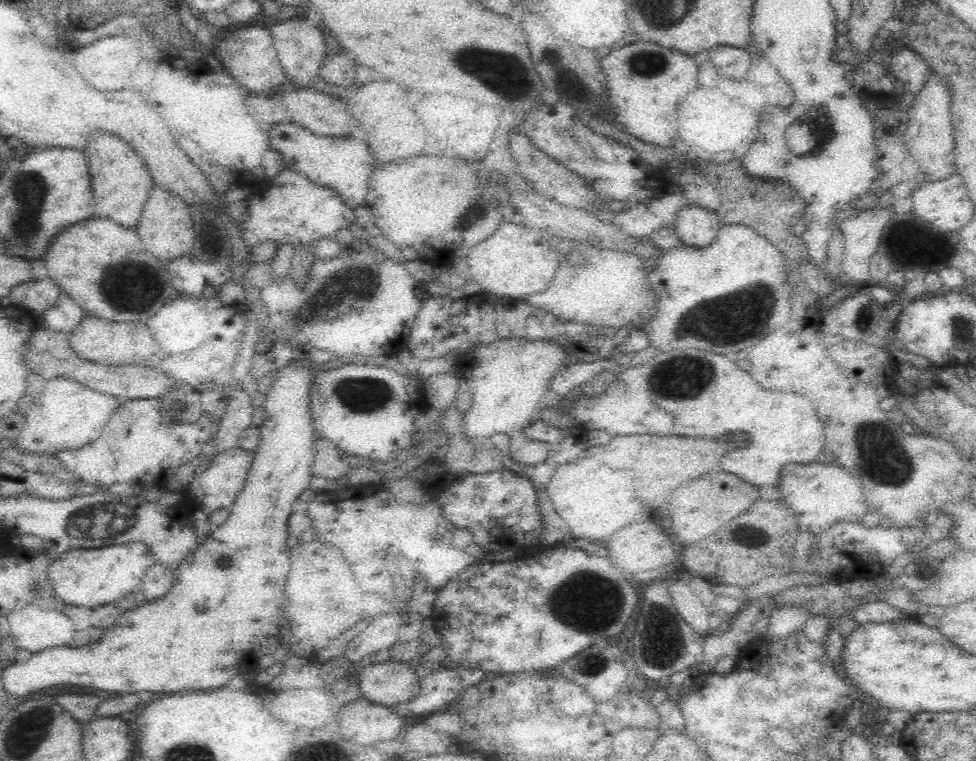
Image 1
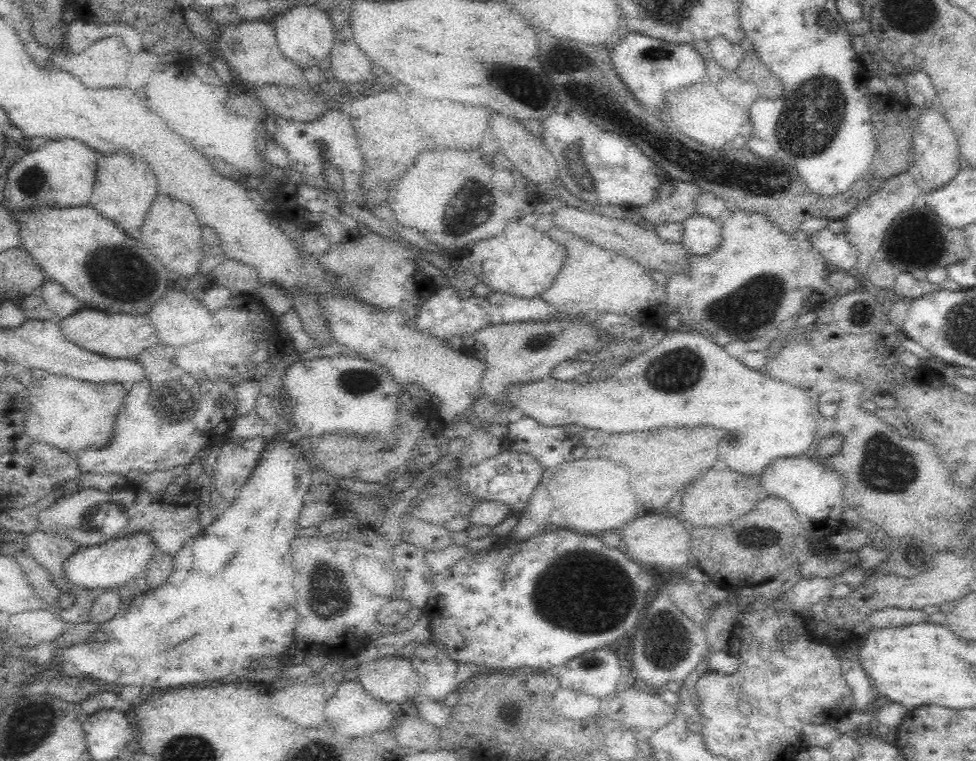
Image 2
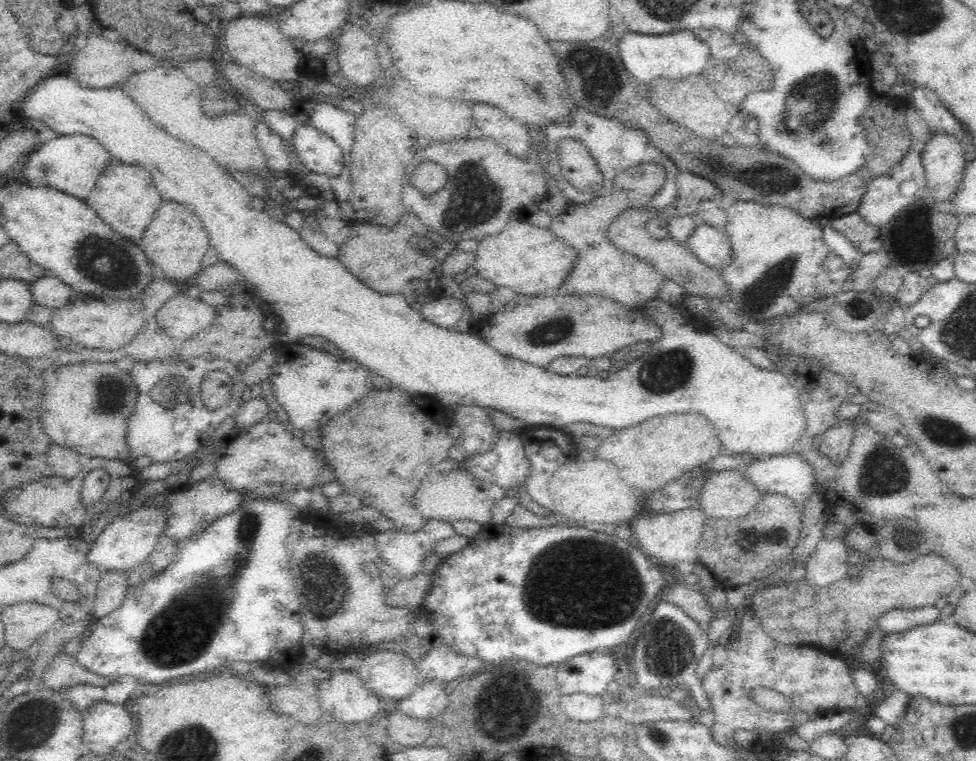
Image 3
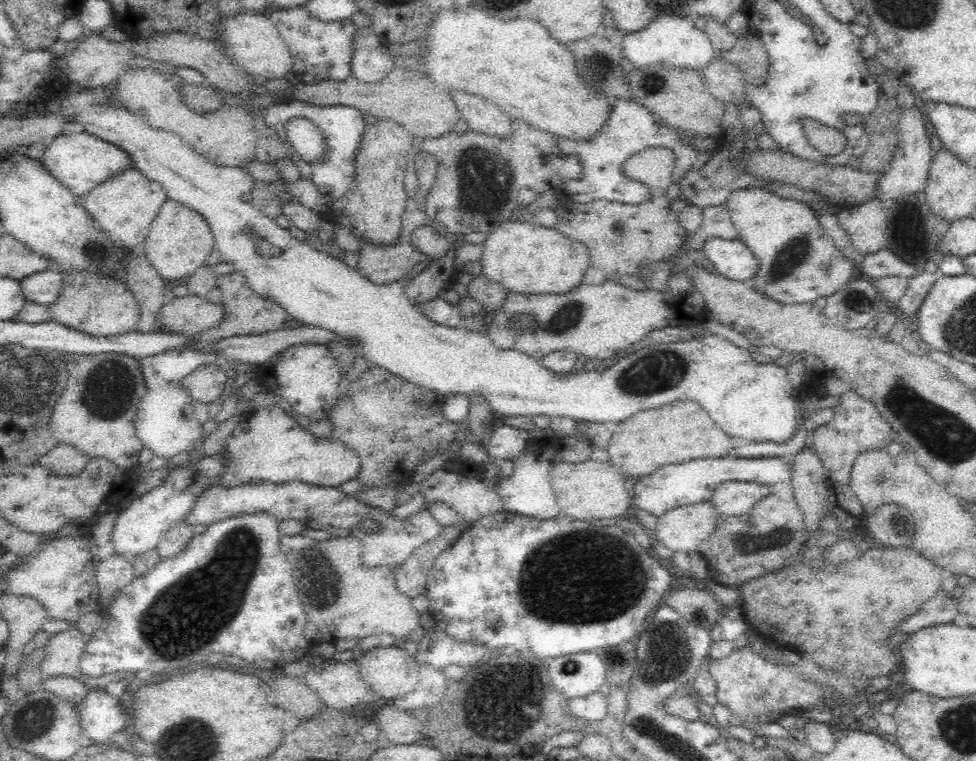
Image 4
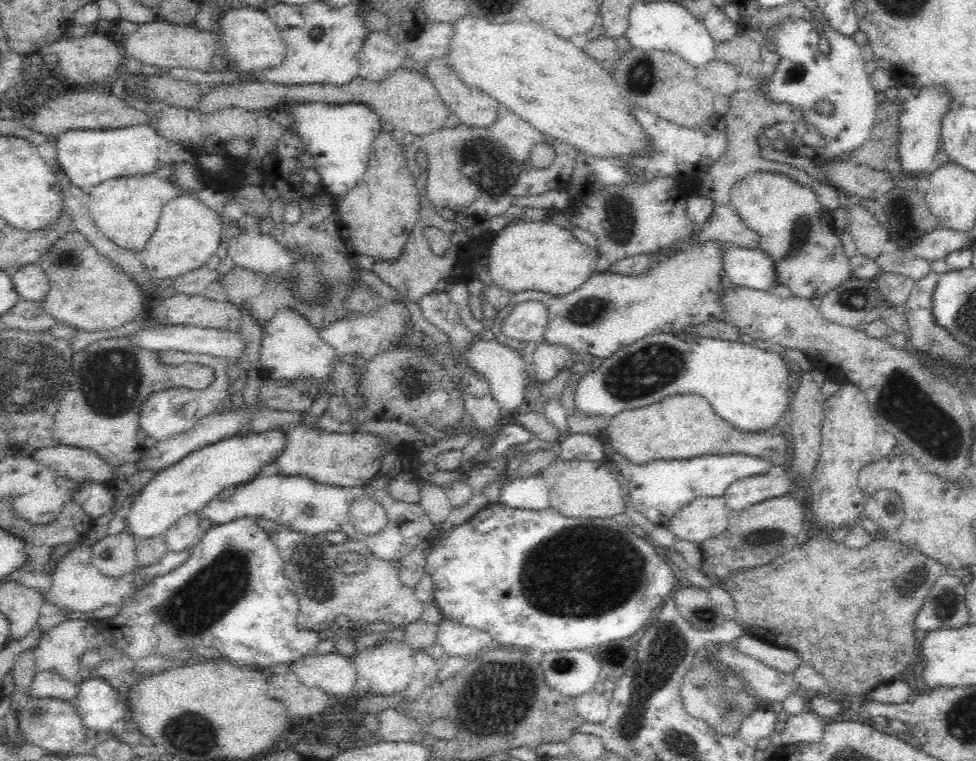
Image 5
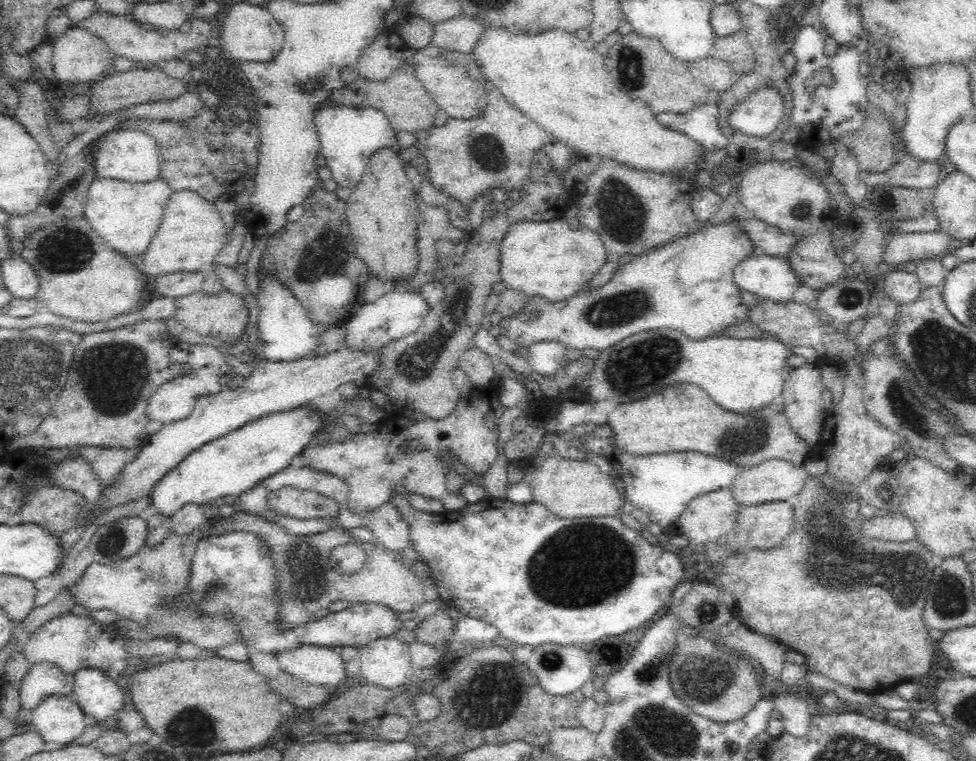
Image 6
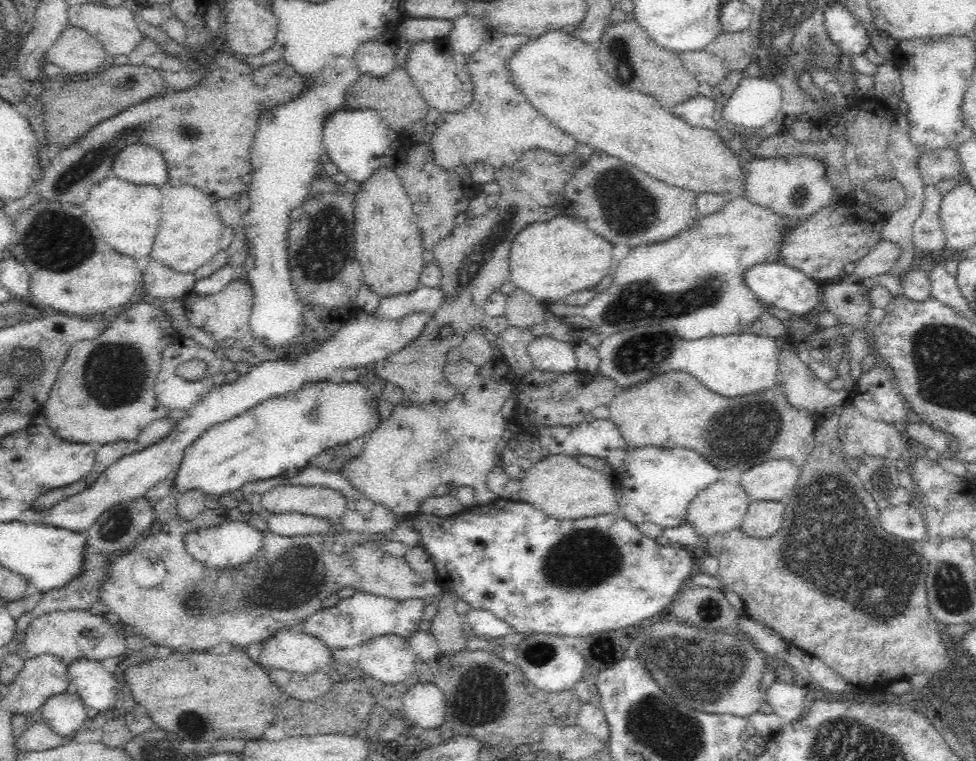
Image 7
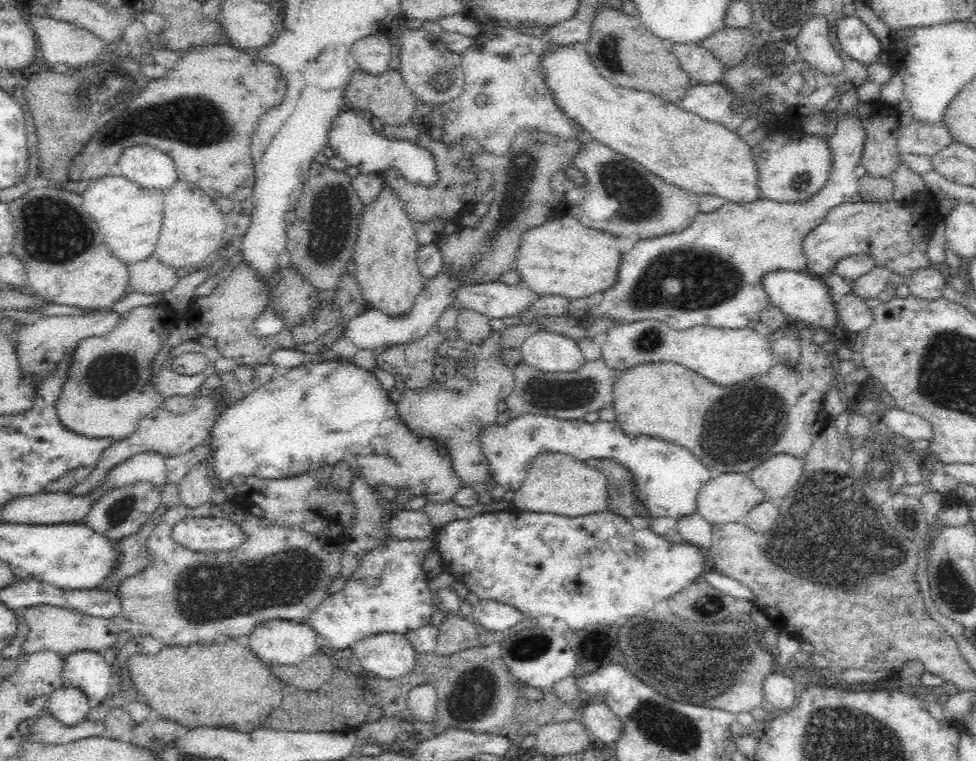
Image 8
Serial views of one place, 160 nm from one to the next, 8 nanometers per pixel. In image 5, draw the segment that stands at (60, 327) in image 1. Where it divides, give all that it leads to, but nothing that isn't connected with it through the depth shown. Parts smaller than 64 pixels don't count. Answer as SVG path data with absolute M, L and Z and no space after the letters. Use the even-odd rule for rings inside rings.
M30 264L10 274L16 293L21 300L44 301L50 292L50 279L39 264Z

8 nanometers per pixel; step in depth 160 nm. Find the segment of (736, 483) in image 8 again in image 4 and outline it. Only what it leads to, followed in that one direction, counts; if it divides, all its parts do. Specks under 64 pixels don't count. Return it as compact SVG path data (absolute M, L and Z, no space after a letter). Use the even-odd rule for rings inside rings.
M710 501L670 510L656 518L654 531L648 532L652 547L662 544L674 553L698 552L700 543L714 532L714 524L719 516Z

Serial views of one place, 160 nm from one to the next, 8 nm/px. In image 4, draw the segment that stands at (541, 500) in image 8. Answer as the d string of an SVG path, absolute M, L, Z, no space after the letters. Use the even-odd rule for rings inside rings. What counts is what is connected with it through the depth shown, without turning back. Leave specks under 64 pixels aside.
M588 459L584 462L566 462L556 463L549 472L549 481L563 515L570 514L570 518L578 520L587 520L592 516L603 518L618 518L624 514L628 508L634 510L630 490L624 488L624 482L616 470L610 470L608 464L600 464L598 460Z

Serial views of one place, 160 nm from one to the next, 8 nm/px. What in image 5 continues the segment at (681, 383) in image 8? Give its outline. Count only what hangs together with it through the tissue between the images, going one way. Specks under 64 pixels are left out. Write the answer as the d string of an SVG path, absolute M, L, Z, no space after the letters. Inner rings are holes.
M684 394L684 396L664 398L662 402L656 402L644 408L625 410L615 414L610 418L606 433L612 448L634 464L646 464L650 460L694 458L694 456L710 452L714 454L742 452L748 456L763 458L778 469L776 464L784 464L792 456L788 454L781 427L782 425L778 425L758 434L738 432L728 422L718 418L716 412L710 408L710 404L702 396Z

